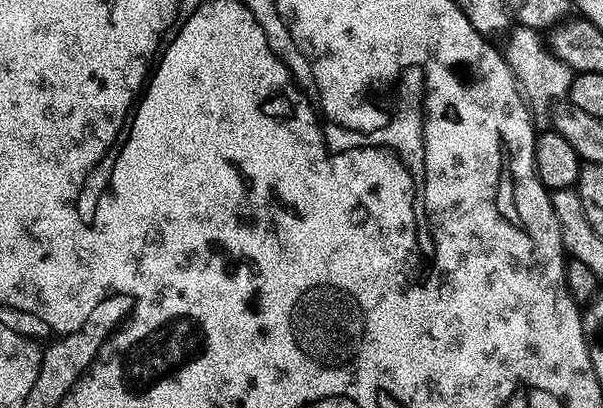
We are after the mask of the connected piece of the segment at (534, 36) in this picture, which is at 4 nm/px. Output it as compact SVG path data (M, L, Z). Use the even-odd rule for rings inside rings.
M517 25L511 31L509 38L510 42L504 48L505 60L509 64L514 79L518 82L527 105L531 108L535 129L539 133L545 133L552 126L550 115L553 108L569 97L570 88L576 76L563 61L551 53L539 31Z

